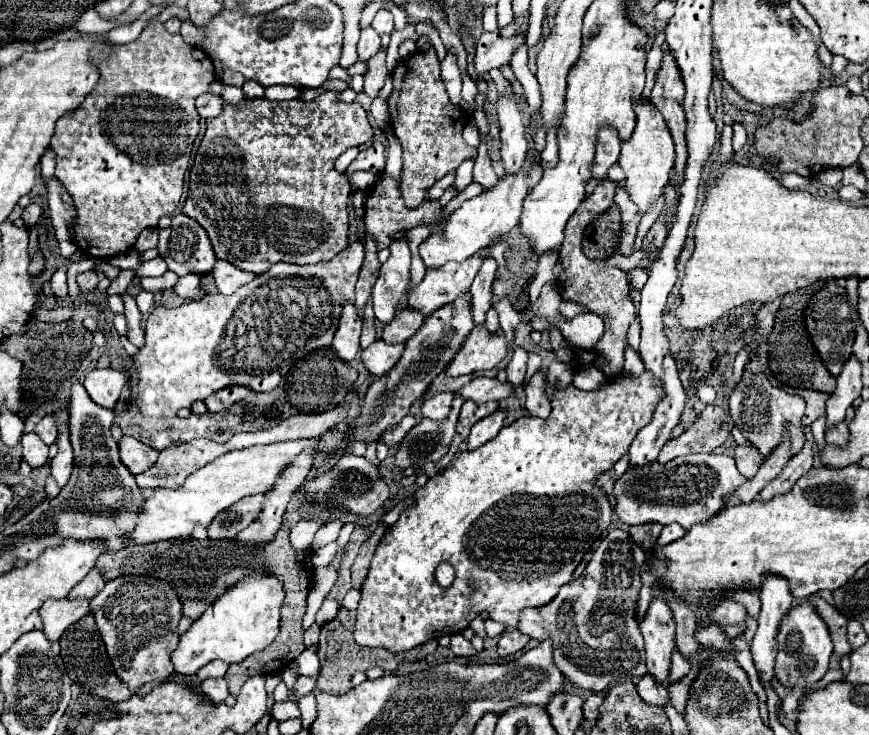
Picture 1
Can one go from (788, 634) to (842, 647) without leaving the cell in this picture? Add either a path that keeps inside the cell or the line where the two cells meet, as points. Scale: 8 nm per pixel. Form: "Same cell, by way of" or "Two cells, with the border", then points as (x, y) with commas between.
Two cells, with the border (806, 601), (814, 605), (822, 621), (827, 625), (833, 641), (834, 653)

